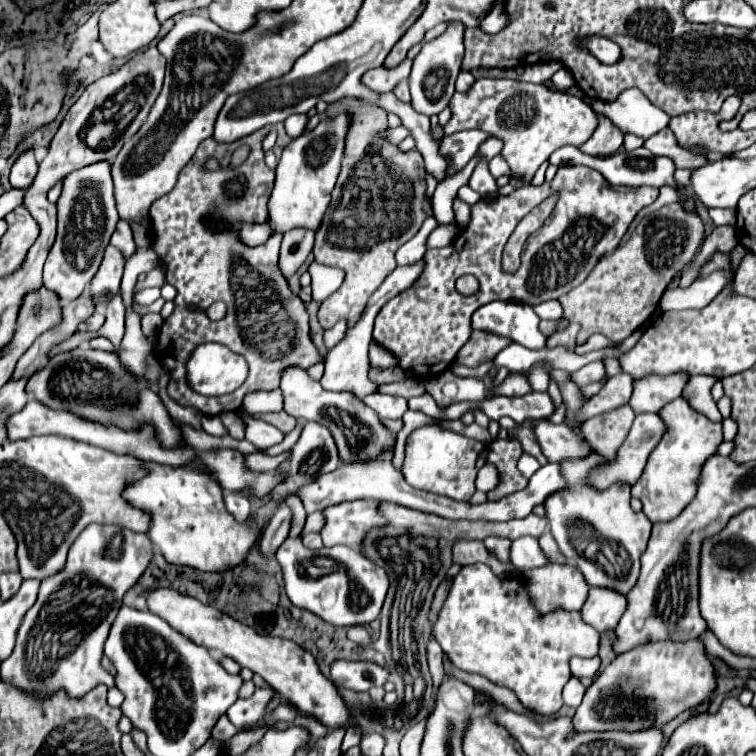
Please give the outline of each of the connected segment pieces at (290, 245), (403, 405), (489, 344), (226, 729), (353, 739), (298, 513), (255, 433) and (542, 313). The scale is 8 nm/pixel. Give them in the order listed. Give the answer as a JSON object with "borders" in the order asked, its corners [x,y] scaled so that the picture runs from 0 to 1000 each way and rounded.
{"borders":[[[[378,306],[373,316],[373,329],[370,329],[370,356],[376,366],[384,366],[392,361],[392,356],[405,345],[407,335],[413,332],[415,324],[415,306]]],[[[503,520],[503,552],[508,554],[532,554],[532,549],[540,544],[540,530],[534,525],[521,522],[505,522]]],[[[624,438],[622,451],[606,464],[603,478],[619,485],[632,485],[640,478],[651,478],[675,454],[677,448],[667,448],[661,443],[646,443],[646,438]]],[[[295,946],[280,964],[280,976],[299,980],[316,968],[316,964],[310,960],[299,946]]],[[[466,959],[466,962],[458,967],[458,972],[455,972],[455,980],[452,980],[452,993],[460,993],[463,988],[476,985],[476,978],[479,978],[479,967],[476,967],[471,959]]],[[[384,653],[377,660],[380,668],[386,675],[386,693],[381,710],[397,710],[405,689],[405,676],[397,660],[389,653]]],[[[317,549],[317,552],[325,560],[325,581],[331,586],[336,586],[341,594],[360,591],[376,581],[376,573],[370,567],[365,567],[362,562],[344,557],[344,554],[333,554],[328,549]]],[[[720,398],[714,403],[706,403],[706,411],[714,422],[741,422],[743,419],[743,406],[738,398]]]]}

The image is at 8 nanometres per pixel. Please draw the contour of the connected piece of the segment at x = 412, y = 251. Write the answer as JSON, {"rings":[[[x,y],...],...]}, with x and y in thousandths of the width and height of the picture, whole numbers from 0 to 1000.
{"rings":[[[566,287],[561,292],[558,303],[553,306],[553,311],[526,329],[524,351],[548,351],[548,348],[553,348],[561,340],[561,335],[563,335],[563,316],[566,316],[566,311],[571,308],[574,300],[577,300],[577,290]]]}

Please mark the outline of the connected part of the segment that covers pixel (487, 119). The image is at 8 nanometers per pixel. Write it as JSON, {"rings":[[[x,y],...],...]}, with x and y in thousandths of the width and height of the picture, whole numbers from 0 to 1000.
{"rings":[[[632,104],[622,120],[601,123],[593,136],[598,155],[587,165],[587,176],[614,171],[638,171],[667,187],[664,208],[672,213],[680,231],[701,239],[709,224],[746,192],[767,194],[788,171],[788,149],[770,131],[751,123],[730,123],[720,112],[685,110],[675,104]]]}

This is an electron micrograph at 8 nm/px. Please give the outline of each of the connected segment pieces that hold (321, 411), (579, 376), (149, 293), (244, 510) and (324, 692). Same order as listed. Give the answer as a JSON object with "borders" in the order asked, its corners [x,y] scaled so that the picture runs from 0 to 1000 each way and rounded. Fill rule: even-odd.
{"borders":[[[[394,485],[376,488],[370,517],[376,522],[376,544],[381,549],[402,557],[423,557],[439,570],[452,610],[484,610],[500,602],[511,589],[521,583],[521,575],[503,560],[503,552],[479,528],[458,517],[450,520],[429,517],[423,507],[410,501],[402,488]],[[481,565],[487,570],[481,570]]],[[[783,478],[783,480],[778,480],[775,485],[765,488],[762,493],[754,493],[754,496],[757,496],[757,504],[759,504],[762,509],[778,509],[778,507],[783,507],[783,504],[794,504],[794,501],[799,499],[799,493],[802,493],[799,480],[796,480],[796,478]]],[[[201,380],[201,382],[185,385],[185,388],[177,393],[177,398],[183,398],[185,403],[198,403],[198,401],[204,401],[209,393],[212,393],[212,382],[209,382],[209,380]]],[[[296,652],[296,668],[312,689],[323,689],[331,681],[331,663],[315,652]]],[[[198,779],[190,782],[190,792],[196,798],[196,808],[217,819],[228,832],[238,835],[243,843],[254,845],[259,853],[272,856],[278,861],[288,861],[296,869],[304,869],[315,874],[320,882],[333,885],[339,893],[344,893],[373,925],[384,927],[386,933],[397,935],[399,940],[407,940],[418,951],[423,951],[426,959],[434,962],[463,962],[468,954],[460,946],[460,938],[455,935],[455,927],[450,925],[444,909],[439,901],[434,901],[415,869],[402,861],[397,853],[392,853],[384,845],[368,845],[368,843],[349,843],[341,840],[336,832],[331,832],[323,824],[315,824],[304,813],[288,808],[286,803],[270,800],[257,790],[241,787],[230,779]]]]}

